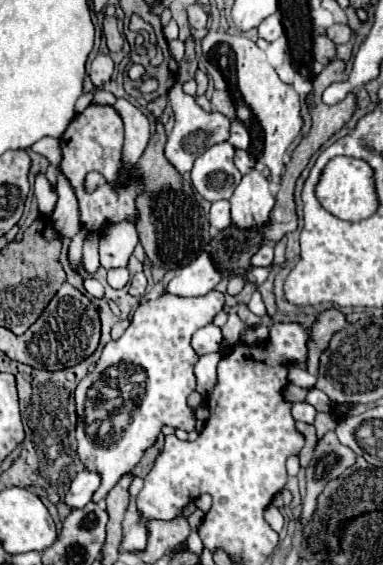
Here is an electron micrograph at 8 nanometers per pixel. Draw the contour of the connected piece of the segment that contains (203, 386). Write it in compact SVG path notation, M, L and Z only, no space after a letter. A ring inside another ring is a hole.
M221 343L220 351L212 353L212 355L204 355L204 357L198 359L198 363L196 363L196 379L198 379L196 391L202 397L206 397L214 389L214 385L216 385L216 365L218 365L218 361L222 357L222 352L226 349L227 345Z

